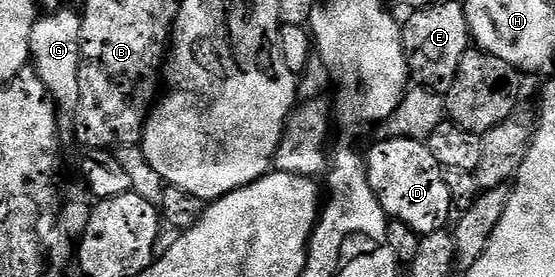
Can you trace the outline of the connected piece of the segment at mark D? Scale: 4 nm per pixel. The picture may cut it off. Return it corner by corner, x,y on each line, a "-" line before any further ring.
387,137
382,140
376,143
365,160
367,178
388,218
413,227
413,231
420,235
447,229
453,217
453,206
447,174
437,163
433,151
429,151
422,140
413,137

